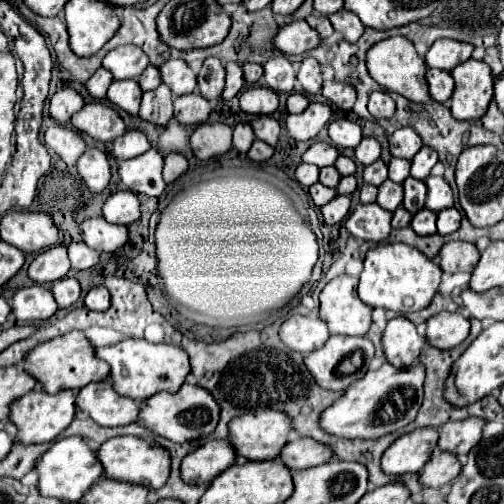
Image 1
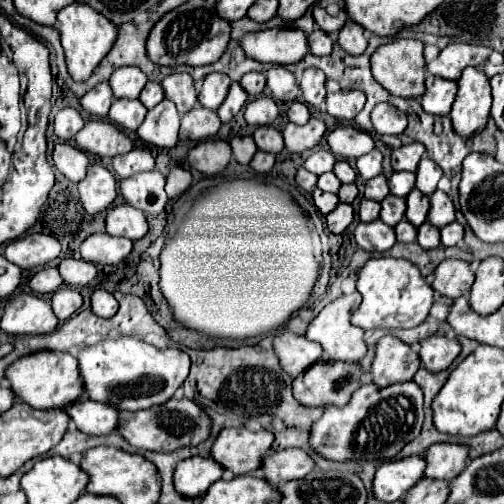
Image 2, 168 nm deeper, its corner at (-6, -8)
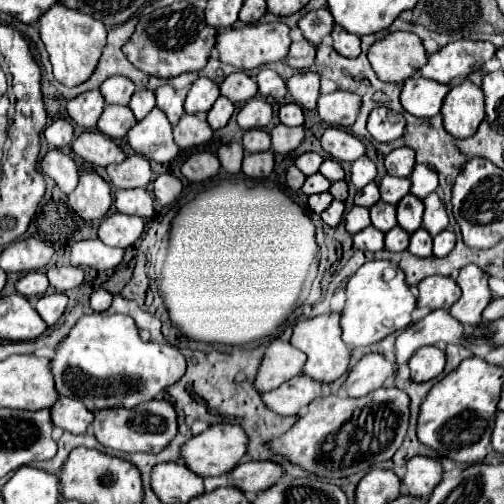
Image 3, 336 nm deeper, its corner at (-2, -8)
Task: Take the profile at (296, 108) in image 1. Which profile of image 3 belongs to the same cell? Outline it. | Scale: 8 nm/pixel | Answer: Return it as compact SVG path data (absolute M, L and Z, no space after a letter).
M285 104L279 110L279 118L285 126L301 126L303 124L303 110L297 104Z

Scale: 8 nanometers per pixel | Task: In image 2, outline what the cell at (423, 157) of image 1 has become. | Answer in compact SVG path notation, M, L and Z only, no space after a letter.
M423 156L421 162L419 162L419 168L417 168L417 184L415 184L415 188L421 190L425 196L429 196L431 192L435 192L437 182L439 182L441 176L443 176L441 168L431 158Z

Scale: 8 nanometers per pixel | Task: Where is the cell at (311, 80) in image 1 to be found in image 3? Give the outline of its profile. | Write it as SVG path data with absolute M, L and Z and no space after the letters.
M301 70L289 78L287 88L295 102L307 110L315 110L319 98L319 76L311 70Z

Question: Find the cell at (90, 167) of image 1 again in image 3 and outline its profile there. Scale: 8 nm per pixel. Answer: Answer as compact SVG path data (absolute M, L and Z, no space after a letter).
M85 172L85 174L81 174L77 188L69 194L69 206L87 222L101 220L111 206L111 186L97 172Z

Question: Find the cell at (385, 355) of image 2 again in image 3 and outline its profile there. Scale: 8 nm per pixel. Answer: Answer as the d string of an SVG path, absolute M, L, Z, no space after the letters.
M379 352L365 354L347 378L349 396L351 398L365 396L367 392L381 388L387 378L395 378L395 376L397 376L397 364L395 362L385 360L385 356Z

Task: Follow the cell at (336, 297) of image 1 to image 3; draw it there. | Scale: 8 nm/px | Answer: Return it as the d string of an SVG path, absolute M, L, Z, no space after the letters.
M339 312L331 314L319 314L309 320L299 320L293 328L291 344L307 354L307 364L303 368L303 374L321 380L321 382L333 382L341 374L347 372L349 358L351 358L351 348L341 340L341 326L339 326Z

